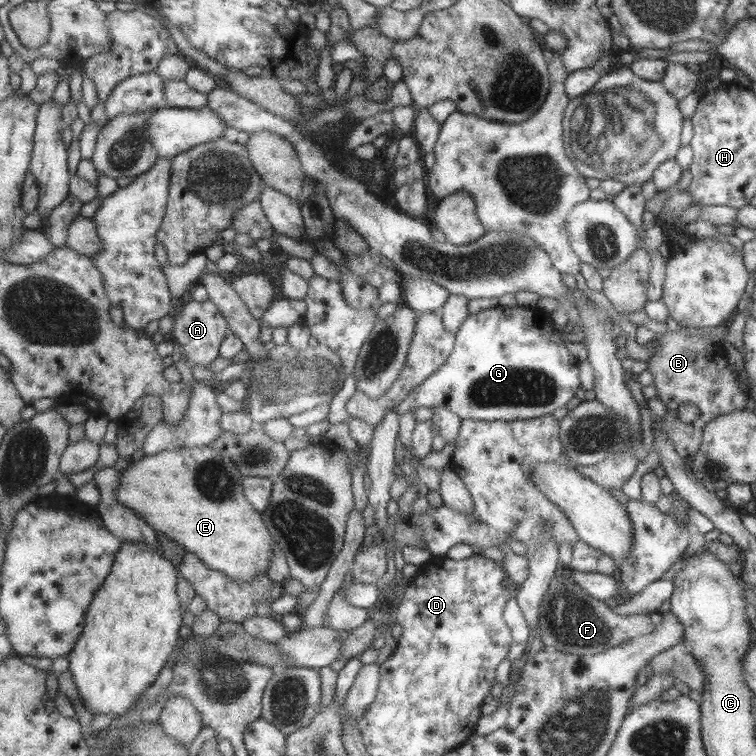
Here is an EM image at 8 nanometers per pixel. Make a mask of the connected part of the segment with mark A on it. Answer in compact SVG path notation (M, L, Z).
M191 300L186 304L179 302L175 306L173 316L176 318L174 326L174 338L175 344L185 353L187 362L195 366L209 366L210 362L213 362L217 356L220 356L220 348L222 342L228 337L227 317L217 307L217 304L213 303L213 300L207 300L203 303L197 300Z

